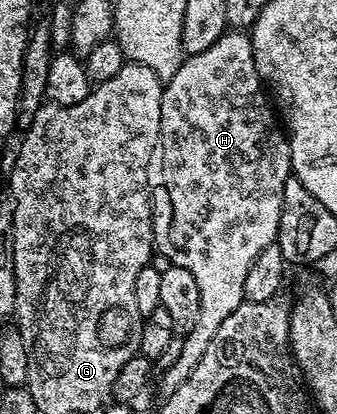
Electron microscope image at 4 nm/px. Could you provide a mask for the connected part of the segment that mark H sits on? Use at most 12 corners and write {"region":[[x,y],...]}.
{"region":[[253,40],[161,91],[159,166],[199,316],[177,391],[277,240],[289,139]]}

